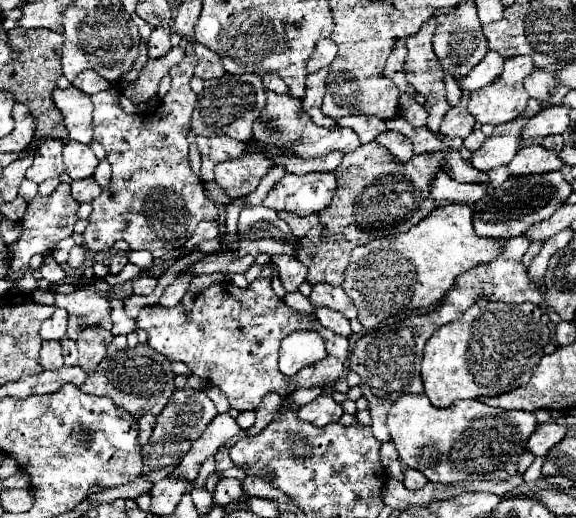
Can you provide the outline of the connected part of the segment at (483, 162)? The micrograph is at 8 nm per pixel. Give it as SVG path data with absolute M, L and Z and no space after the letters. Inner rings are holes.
M514 120L508 124L496 126L492 136L486 138L484 146L472 154L472 166L482 172L488 172L492 168L508 164L520 148L520 142L522 142L520 130L522 130L524 122L526 120ZM518 122L520 122L520 126L518 126Z

